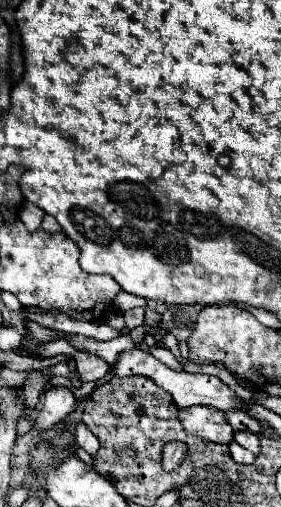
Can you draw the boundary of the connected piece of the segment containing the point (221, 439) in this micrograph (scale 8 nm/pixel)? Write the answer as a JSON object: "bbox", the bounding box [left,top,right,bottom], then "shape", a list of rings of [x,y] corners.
{"bbox":[179,405,233,445],"shape":[[[193,405],[193,407],[179,407],[179,421],[183,429],[197,437],[207,437],[215,443],[229,445],[233,441],[233,427],[229,425],[223,411],[207,405]]]}

